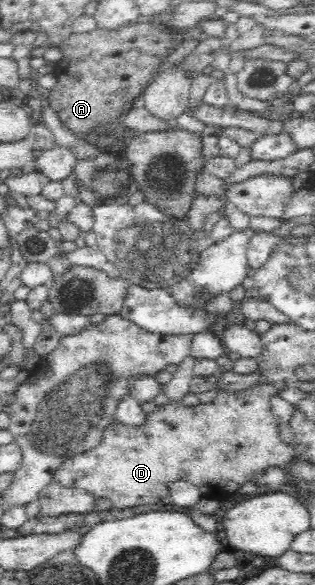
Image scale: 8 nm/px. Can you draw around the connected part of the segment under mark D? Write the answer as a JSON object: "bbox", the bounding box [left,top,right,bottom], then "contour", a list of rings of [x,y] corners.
{"bbox":[54,382,294,508],"contour":[[[261,382],[259,385],[243,391],[216,391],[218,392],[217,397],[208,404],[186,407],[182,405],[181,402],[170,400],[168,404],[157,406],[154,411],[147,414],[147,418],[145,418],[145,422],[143,422],[141,426],[125,426],[123,423],[113,420],[105,429],[101,444],[98,444],[96,448],[70,457],[69,460],[65,460],[65,462],[57,468],[57,471],[54,472],[54,479],[65,488],[75,487],[79,490],[85,490],[96,499],[107,498],[107,500],[111,500],[112,506],[115,506],[115,508],[131,508],[131,506],[141,506],[141,504],[169,504],[169,502],[171,502],[168,489],[169,483],[177,482],[178,480],[185,480],[199,487],[203,497],[212,496],[221,501],[227,500],[229,495],[241,487],[242,484],[245,484],[247,480],[255,480],[254,478],[257,473],[270,467],[283,467],[286,463],[289,463],[289,460],[293,459],[294,446],[292,443],[286,444],[281,441],[279,437],[279,423],[277,423],[277,418],[271,411],[270,403],[272,397],[277,394],[279,395],[281,392],[279,389],[275,389],[270,383]]]}

